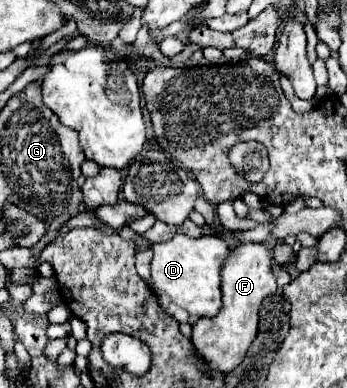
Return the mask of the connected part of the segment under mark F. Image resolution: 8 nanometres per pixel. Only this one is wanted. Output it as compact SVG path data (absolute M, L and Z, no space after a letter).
M239 240L237 248L233 248L223 262L221 268L221 292L223 292L223 306L215 318L199 320L193 326L191 342L199 356L203 356L211 368L219 372L231 372L243 362L247 348L257 336L257 322L259 322L259 308L263 298L275 292L275 276L271 272L273 252L259 242Z

